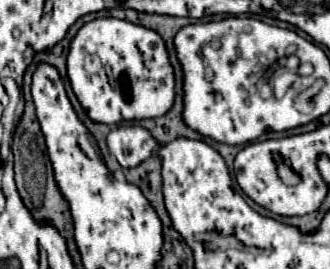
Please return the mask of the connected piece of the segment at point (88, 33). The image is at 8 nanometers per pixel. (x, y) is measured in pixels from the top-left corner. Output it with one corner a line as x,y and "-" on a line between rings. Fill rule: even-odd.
114,17
94,19
72,39
68,61
74,61
74,67
68,69
72,89
93,121
110,125
160,117
174,105
174,69
162,37
154,29
-
106,65
114,69
114,81
108,79

